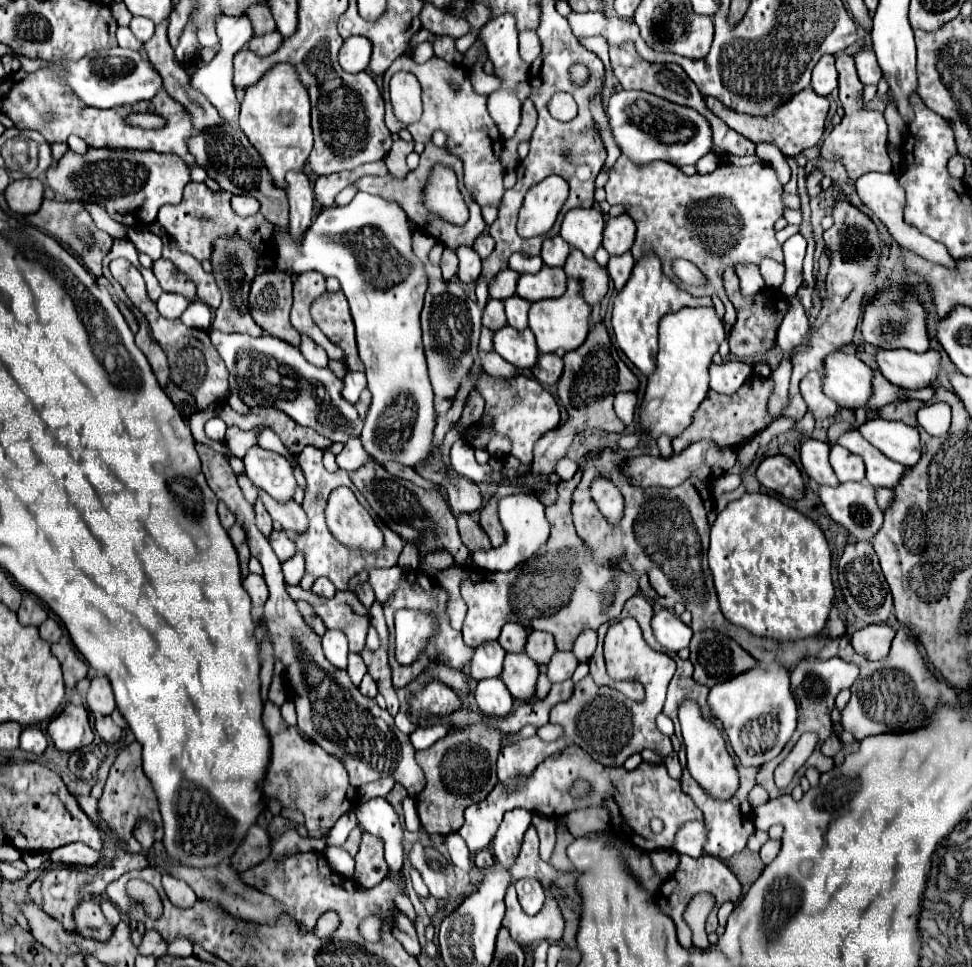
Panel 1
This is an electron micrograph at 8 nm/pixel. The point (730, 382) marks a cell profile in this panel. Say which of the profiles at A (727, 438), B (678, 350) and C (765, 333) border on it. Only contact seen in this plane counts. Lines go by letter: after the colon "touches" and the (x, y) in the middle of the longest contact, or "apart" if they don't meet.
A: touches (733, 392)
B: touches (707, 376)
C: touches (743, 359)

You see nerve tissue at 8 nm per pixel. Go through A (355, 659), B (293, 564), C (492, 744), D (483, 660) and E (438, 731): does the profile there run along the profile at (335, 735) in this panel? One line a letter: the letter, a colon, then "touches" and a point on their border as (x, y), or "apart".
A: touches (350, 678)
B: touches (283, 574)
C: touches (423, 773)
D: apart
E: touches (412, 743)

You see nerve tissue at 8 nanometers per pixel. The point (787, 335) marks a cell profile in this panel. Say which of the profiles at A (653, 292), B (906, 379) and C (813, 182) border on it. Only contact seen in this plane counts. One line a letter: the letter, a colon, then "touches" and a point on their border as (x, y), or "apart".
A: apart
B: apart
C: apart

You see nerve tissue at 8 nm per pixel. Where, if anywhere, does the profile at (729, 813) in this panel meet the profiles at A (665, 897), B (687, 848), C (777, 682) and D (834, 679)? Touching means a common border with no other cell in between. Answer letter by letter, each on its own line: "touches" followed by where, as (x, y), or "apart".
A: touches (713, 856)
B: touches (705, 836)
C: touches (747, 765)
D: touches (755, 775)

